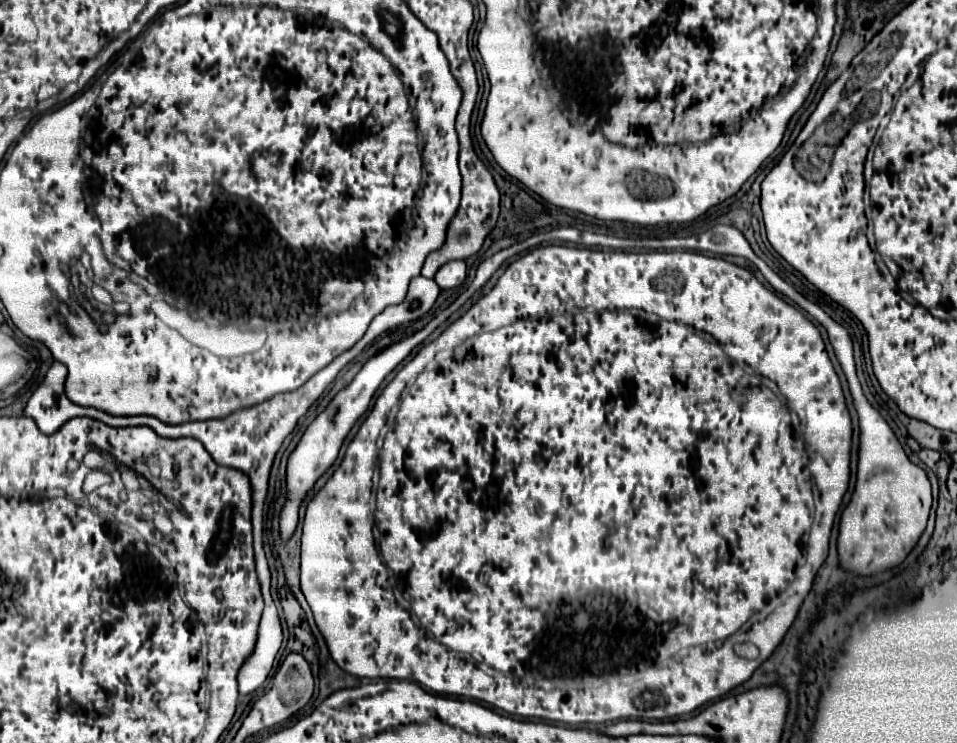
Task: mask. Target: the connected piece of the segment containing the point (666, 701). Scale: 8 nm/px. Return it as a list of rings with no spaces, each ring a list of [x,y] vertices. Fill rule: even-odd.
[[[540,246],[540,248],[536,248],[536,250],[532,250],[532,252],[530,252],[530,254],[526,254],[526,256],[522,256],[522,258],[518,258],[518,260],[516,260],[516,262],[512,262],[512,264],[510,264],[510,266],[508,266],[508,268],[506,268],[506,271],[505,271],[505,272],[504,272],[504,273],[503,273],[503,274],[502,274],[502,275],[501,275],[501,276],[500,276],[500,278],[499,278],[499,279],[498,279],[498,282],[497,282],[497,283],[496,283],[496,286],[494,286],[494,288],[492,288],[492,290],[491,290],[491,291],[490,291],[490,292],[489,292],[489,293],[487,293],[487,294],[486,294],[486,295],[484,295],[484,296],[482,296],[482,297],[480,297],[480,298],[479,298],[479,300],[478,300],[478,302],[476,302],[476,303],[474,303],[474,304],[473,304],[473,305],[472,305],[472,308],[470,308],[470,310],[468,310],[468,312],[466,312],[466,314],[462,314],[462,316],[460,316],[460,318],[458,318],[458,320],[456,320],[456,322],[452,322],[452,324],[450,324],[450,326],[448,326],[448,328],[446,328],[446,330],[444,330],[444,332],[442,332],[442,334],[440,334],[440,336],[438,336],[438,338],[436,338],[436,340],[434,340],[434,342],[430,342],[430,344],[428,344],[428,346],[424,346],[424,348],[422,348],[422,350],[420,350],[420,352],[418,352],[418,354],[416,354],[416,356],[414,356],[414,358],[412,358],[412,360],[410,360],[410,362],[408,362],[408,364],[406,364],[406,366],[404,366],[404,368],[402,368],[402,370],[400,370],[400,372],[398,372],[398,374],[396,374],[396,376],[394,376],[394,380],[392,380],[392,382],[390,382],[390,384],[388,384],[388,386],[386,386],[386,388],[384,388],[384,390],[382,390],[382,394],[380,394],[380,396],[378,396],[378,398],[376,398],[376,402],[374,402],[374,406],[372,406],[372,410],[370,410],[370,414],[368,414],[368,416],[366,416],[366,420],[364,420],[364,424],[362,424],[362,426],[360,426],[360,430],[358,430],[358,434],[356,434],[356,436],[354,436],[354,440],[352,440],[352,442],[350,442],[350,446],[348,446],[348,450],[346,450],[346,454],[344,454],[344,460],[342,460],[342,462],[340,462],[340,466],[338,466],[338,468],[336,468],[336,470],[334,470],[334,474],[332,474],[332,476],[330,476],[330,478],[328,478],[328,482],[326,482],[326,484],[324,484],[324,486],[322,486],[322,488],[320,488],[320,490],[318,490],[318,492],[316,492],[316,494],[314,494],[314,496],[312,496],[312,500],[310,500],[310,502],[308,502],[308,506],[306,506],[306,516],[304,516],[304,534],[302,534],[302,566],[300,566],[300,570],[302,570],[302,574],[300,574],[300,582],[302,582],[302,592],[304,592],[304,596],[306,596],[306,600],[308,600],[308,604],[310,604],[310,608],[312,608],[312,614],[314,614],[314,620],[316,620],[316,624],[318,624],[318,628],[320,628],[320,632],[322,632],[322,634],[324,634],[324,638],[326,638],[326,644],[328,644],[328,650],[330,650],[330,656],[332,656],[332,658],[334,658],[334,662],[336,662],[336,664],[338,664],[338,666],[340,666],[340,668],[342,668],[342,670],[344,670],[344,672],[348,672],[348,674],[354,674],[354,676],[362,676],[362,678],[390,678],[390,680],[406,680],[406,678],[408,678],[408,680],[412,680],[412,682],[418,682],[418,684],[420,684],[420,686],[422,686],[422,688],[426,688],[426,690],[430,690],[430,692],[436,692],[436,694],[452,694],[452,696],[464,696],[464,698],[468,698],[468,700],[482,700],[482,702],[488,702],[488,704],[492,704],[492,706],[496,706],[496,708],[500,708],[500,710],[504,710],[504,712],[508,712],[508,714],[514,714],[514,716],[524,716],[524,718],[544,718],[544,720],[552,720],[552,722],[562,722],[562,724],[570,724],[570,726],[582,726],[582,724],[604,724],[604,722],[616,722],[616,720],[664,720],[664,718],[672,718],[672,716],[682,716],[682,714],[690,714],[690,712],[694,712],[694,710],[696,710],[696,708],[698,708],[698,706],[702,706],[702,704],[706,704],[706,702],[710,702],[710,700],[714,700],[714,698],[720,698],[720,696],[724,696],[724,694],[728,694],[728,692],[730,692],[730,690],[732,690],[732,688],[736,688],[736,686],[740,686],[740,684],[742,684],[742,682],[746,682],[746,680],[748,680],[748,678],[750,678],[750,676],[752,676],[752,672],[754,672],[754,670],[756,670],[756,668],[758,668],[758,666],[760,666],[760,664],[762,664],[762,662],[764,662],[764,660],[766,660],[766,658],[768,658],[768,656],[770,656],[770,654],[772,654],[772,650],[774,650],[774,648],[776,648],[776,646],[778,646],[778,644],[780,644],[780,640],[782,640],[782,638],[784,638],[784,634],[786,634],[786,630],[788,630],[788,628],[790,628],[790,624],[792,624],[792,620],[794,620],[794,616],[796,616],[796,612],[798,612],[798,606],[800,606],[800,602],[802,602],[802,600],[804,600],[804,596],[806,596],[806,594],[808,594],[808,590],[810,590],[810,584],[812,584],[812,580],[814,580],[814,574],[816,574],[816,570],[818,570],[818,568],[820,568],[820,566],[822,566],[822,562],[824,562],[824,560],[826,560],[826,556],[828,556],[828,540],[830,540],[830,532],[832,532],[832,524],[834,524],[834,516],[836,516],[836,512],[838,512],[838,508],[840,508],[840,504],[842,504],[842,496],[844,496],[844,492],[846,492],[846,488],[848,488],[848,480],[850,480],[850,446],[852,446],[852,422],[850,422],[850,414],[848,414],[848,410],[846,410],[846,402],[844,402],[844,394],[842,394],[842,388],[840,388],[840,380],[838,380],[838,376],[836,376],[836,372],[834,372],[834,368],[832,368],[832,362],[830,362],[830,358],[828,358],[828,354],[826,354],[826,350],[824,350],[824,342],[822,342],[822,336],[820,336],[820,332],[818,332],[818,328],[816,328],[816,326],[814,326],[814,324],[812,324],[812,322],[810,322],[810,320],[808,320],[808,318],[806,318],[806,316],[804,316],[804,314],[802,314],[802,312],[800,312],[800,310],[796,310],[796,308],[794,308],[794,306],[790,306],[790,304],[788,304],[788,302],[784,302],[784,300],[782,300],[782,298],[780,298],[780,296],[776,296],[776,294],[774,294],[774,292],[772,292],[772,290],[768,290],[768,288],[764,288],[764,286],[762,286],[762,284],[760,284],[760,282],[758,282],[758,280],[756,280],[756,278],[754,278],[754,276],[752,276],[752,274],[750,274],[750,272],[748,272],[748,270],[744,270],[744,268],[740,268],[740,266],[736,266],[736,264],[732,264],[732,262],[726,262],[726,260],[722,260],[722,258],[720,258],[720,257],[717,257],[717,256],[712,256],[712,257],[710,257],[710,256],[708,256],[708,254],[704,254],[704,253],[699,253],[699,252],[694,252],[694,251],[676,251],[676,250],[675,250],[675,251],[672,251],[672,252],[667,252],[667,251],[662,251],[662,252],[660,252],[660,250],[656,250],[656,251],[652,251],[652,252],[606,252],[606,250],[600,250],[600,252],[598,252],[598,250],[588,250],[588,248],[570,248],[570,246]],[[722,346],[724,346],[724,348],[730,348],[730,346],[734,346],[734,348],[738,348],[738,352],[736,352],[736,350],[732,350],[732,352],[724,352],[724,348],[722,348]],[[742,360],[744,360],[744,362],[746,362],[746,364],[748,364],[748,366],[752,366],[752,368],[754,368],[754,370],[756,370],[756,372],[758,372],[758,374],[760,374],[760,377],[759,377],[759,378],[758,378],[758,374],[754,374],[754,372],[748,372],[748,370],[744,370],[744,366],[746,366],[746,364],[744,364],[744,362],[742,362]],[[763,378],[768,378],[768,380],[772,380],[772,382],[776,382],[776,384],[778,384],[778,388],[780,388],[780,394],[782,394],[782,396],[784,396],[784,398],[786,398],[786,400],[782,400],[782,398],[780,398],[780,396],[778,396],[778,392],[779,392],[779,390],[778,390],[778,391],[777,391],[777,393],[776,393],[776,392],[774,392],[774,390],[770,390],[770,388],[768,388],[768,386],[764,386],[764,384],[762,384],[762,379],[763,379]],[[394,406],[398,406],[398,410],[396,410],[396,418],[394,418],[394,424],[392,424],[392,430],[390,430],[390,432],[388,432],[388,436],[386,436],[386,440],[384,440],[384,448],[382,448],[382,476],[384,476],[384,484],[380,484],[380,486],[378,486],[378,488],[380,488],[380,494],[378,494],[378,498],[376,498],[376,502],[378,502],[378,508],[376,508],[376,514],[374,514],[374,512],[370,512],[370,492],[372,492],[372,490],[370,490],[370,488],[372,488],[372,472],[374,472],[374,466],[376,466],[376,462],[378,462],[378,448],[376,448],[376,438],[378,438],[378,434],[380,434],[380,430],[382,430],[382,428],[384,428],[384,426],[386,426],[386,422],[388,422],[388,418],[390,418],[390,414],[392,414],[392,408],[394,408]],[[730,428],[736,428],[736,434],[730,434]],[[810,472],[812,472],[812,476],[814,476],[814,480],[816,480],[816,486],[818,486],[818,490],[820,490],[820,502],[822,502],[822,512],[820,512],[820,514],[818,514],[818,516],[816,516],[816,520],[814,520],[814,500],[812,500],[812,476],[810,476]],[[374,516],[376,516],[376,520],[378,520],[378,528],[380,528],[380,530],[384,530],[384,540],[382,540],[382,554],[384,554],[384,560],[386,560],[386,564],[388,564],[388,566],[390,566],[390,570],[394,570],[394,574],[396,574],[396,576],[404,576],[404,584],[406,584],[406,586],[404,586],[404,594],[406,594],[406,596],[408,596],[408,600],[410,600],[410,606],[412,606],[412,612],[414,612],[414,614],[416,614],[416,616],[418,616],[418,624],[414,624],[414,620],[412,620],[412,614],[410,614],[410,612],[408,612],[408,610],[406,610],[406,608],[404,608],[404,610],[396,610],[396,604],[398,604],[398,600],[396,600],[396,598],[394,598],[394,592],[392,592],[392,588],[390,588],[390,584],[388,584],[388,570],[386,570],[386,566],[384,566],[384,564],[382,564],[382,562],[380,562],[380,556],[378,556],[378,555],[379,555],[379,552],[378,552],[378,550],[377,550],[377,548],[376,548],[376,544],[375,544],[375,541],[374,541],[374,534],[372,534],[372,528],[374,528]],[[804,548],[806,548],[806,562],[804,562],[804,564],[802,564],[802,566],[800,566],[800,568],[798,568],[798,570],[796,570],[796,564],[798,564],[798,560],[800,560],[800,558],[802,558],[802,556],[804,556]],[[740,642],[750,642],[750,644],[754,644],[754,646],[756,646],[756,648],[758,648],[758,652],[760,652],[760,654],[758,654],[758,658],[742,658],[742,656],[738,656],[738,654],[736,654],[736,652],[734,652],[734,646],[736,646],[736,644],[740,644]]]

